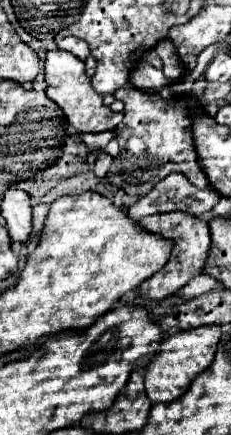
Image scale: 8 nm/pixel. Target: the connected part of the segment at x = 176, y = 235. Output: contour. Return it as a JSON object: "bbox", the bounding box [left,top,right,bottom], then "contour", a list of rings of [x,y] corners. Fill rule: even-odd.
{"bbox":[140,213,210,301],"contour":[[[162,213],[162,215],[152,215],[152,217],[144,217],[140,219],[140,227],[144,227],[150,233],[162,235],[166,239],[174,241],[172,247],[172,255],[168,259],[168,263],[154,273],[150,279],[146,279],[140,285],[140,291],[156,301],[178,293],[192,277],[200,275],[204,271],[206,259],[208,259],[208,249],[210,249],[210,233],[208,233],[208,221],[200,219],[200,217],[192,217],[190,213]]]}

